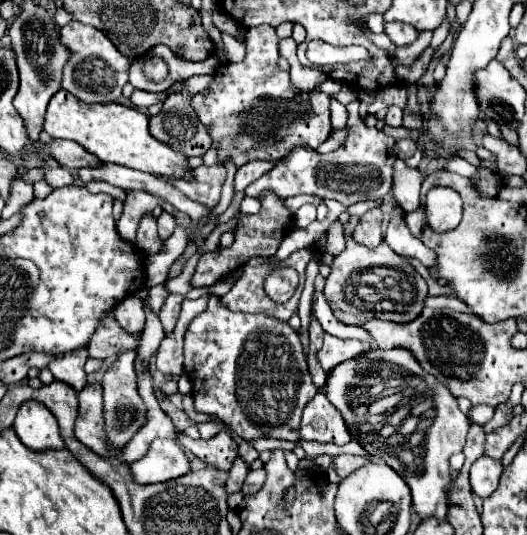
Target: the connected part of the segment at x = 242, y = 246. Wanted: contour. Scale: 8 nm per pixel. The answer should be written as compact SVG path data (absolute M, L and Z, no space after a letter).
M262 195L260 201L262 201L260 213L256 213L256 215L240 215L238 225L232 231L234 233L234 243L230 247L218 247L212 253L200 255L198 265L196 265L196 273L192 277L192 285L194 287L212 287L224 275L240 269L250 257L256 257L256 255L258 257L272 257L278 251L282 239L286 237L288 225L292 223L294 217L282 205L282 201L276 195Z

